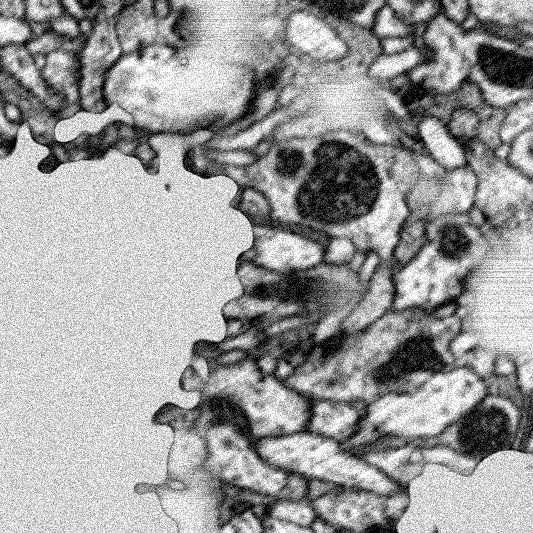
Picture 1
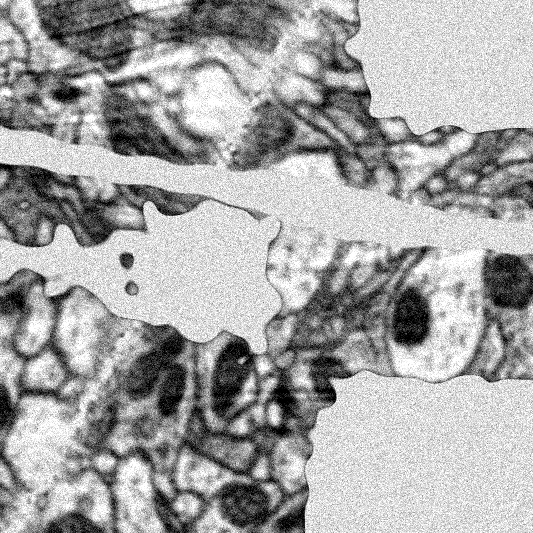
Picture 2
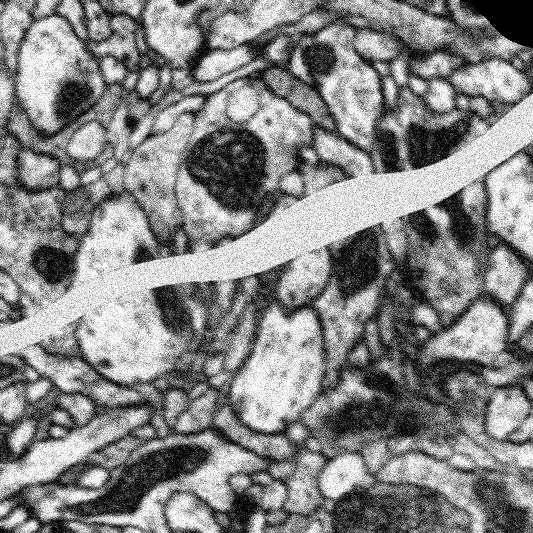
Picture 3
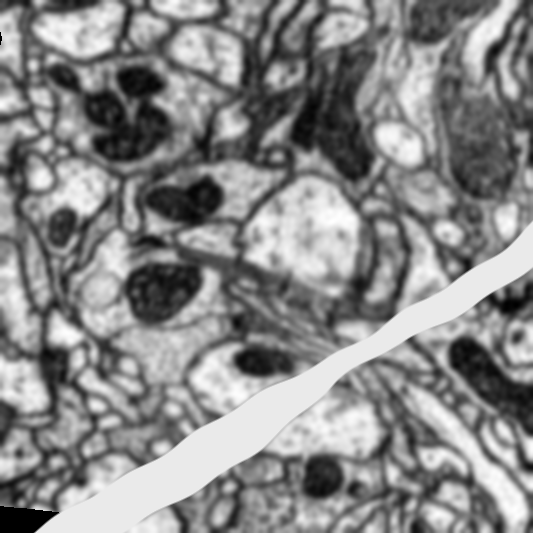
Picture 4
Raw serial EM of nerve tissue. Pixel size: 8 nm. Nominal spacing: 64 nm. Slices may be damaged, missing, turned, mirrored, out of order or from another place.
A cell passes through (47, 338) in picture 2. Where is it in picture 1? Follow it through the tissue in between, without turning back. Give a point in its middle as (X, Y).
(300, 452)

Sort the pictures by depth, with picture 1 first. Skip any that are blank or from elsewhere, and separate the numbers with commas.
1, 3, 4, 2

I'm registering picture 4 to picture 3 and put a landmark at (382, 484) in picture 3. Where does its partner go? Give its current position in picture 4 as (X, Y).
(439, 136)

